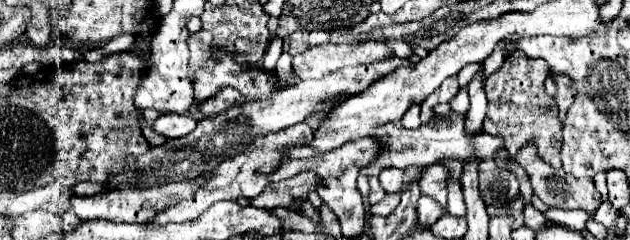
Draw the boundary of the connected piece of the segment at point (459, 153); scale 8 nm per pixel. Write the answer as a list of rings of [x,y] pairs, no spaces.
[[[450,111],[448,117],[438,117],[438,123],[430,123],[430,125],[420,125],[418,129],[406,129],[394,123],[388,123],[384,127],[378,127],[370,133],[372,137],[380,137],[386,143],[386,149],[382,151],[382,155],[362,171],[362,175],[368,177],[378,177],[380,171],[388,169],[388,167],[396,167],[396,169],[404,169],[408,165],[416,165],[416,167],[428,167],[432,163],[436,163],[438,159],[444,157],[452,157],[452,159],[464,159],[472,153],[476,153],[476,157],[480,159],[494,159],[496,149],[504,147],[500,137],[492,137],[488,133],[478,133],[474,137],[468,137],[464,133],[464,115],[458,115],[454,111]]]

